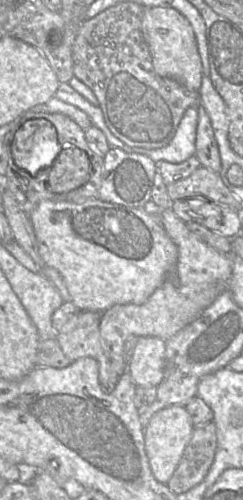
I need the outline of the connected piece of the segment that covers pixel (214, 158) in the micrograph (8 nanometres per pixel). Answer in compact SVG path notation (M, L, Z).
M198 106L196 109L198 112L198 124L196 129L195 157L202 166L220 174L222 163L211 121L202 106Z

